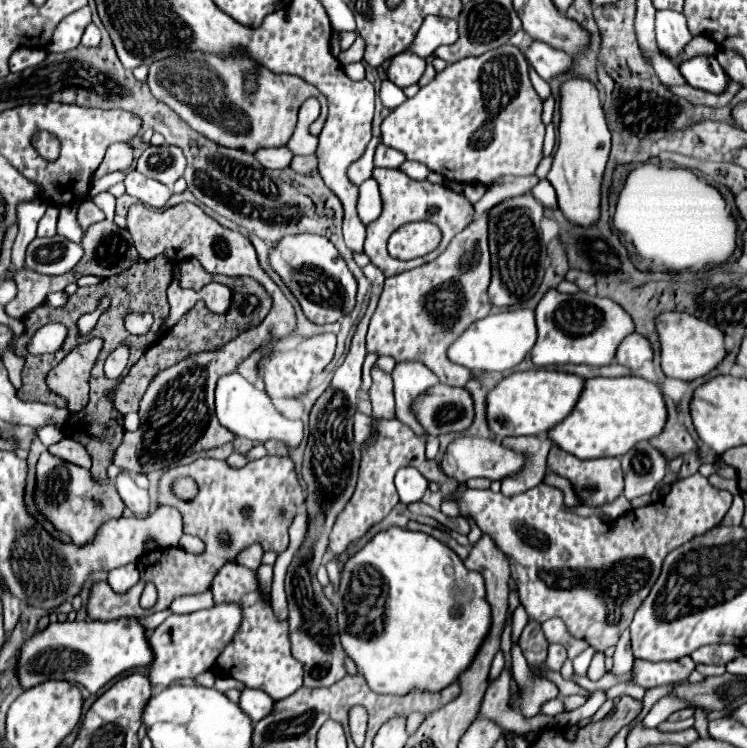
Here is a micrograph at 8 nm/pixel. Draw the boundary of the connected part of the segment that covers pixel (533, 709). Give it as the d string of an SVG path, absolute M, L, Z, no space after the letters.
M518 641L514 643L510 653L512 653L514 679L520 685L520 689L524 689L524 705L520 707L520 711L524 717L532 717L532 715L540 713L544 703L558 697L558 687L552 681L538 681L530 675L530 669L526 665L526 659L522 655Z

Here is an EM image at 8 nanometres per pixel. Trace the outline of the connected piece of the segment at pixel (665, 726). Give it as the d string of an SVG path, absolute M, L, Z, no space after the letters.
M686 719L686 721L664 721L658 725L660 731L682 731L682 729L688 729L692 727L694 721L692 719Z

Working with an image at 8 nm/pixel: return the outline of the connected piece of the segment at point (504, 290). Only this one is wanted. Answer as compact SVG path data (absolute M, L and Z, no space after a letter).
M532 193L508 197L488 211L488 245L492 257L492 283L488 287L488 295L494 305L512 307L528 301L538 291L548 265L548 251L542 243L540 231L542 217L544 207Z

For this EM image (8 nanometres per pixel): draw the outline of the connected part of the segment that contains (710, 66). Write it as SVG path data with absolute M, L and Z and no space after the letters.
M694 57L690 61L680 63L680 73L692 87L710 91L710 93L724 93L728 89L730 77L722 69L716 57Z

